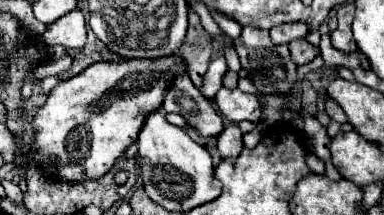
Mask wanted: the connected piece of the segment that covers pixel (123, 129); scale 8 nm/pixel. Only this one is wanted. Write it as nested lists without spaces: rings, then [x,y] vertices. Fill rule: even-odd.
[[[181,54],[155,60],[95,62],[79,76],[61,82],[49,92],[45,106],[33,118],[33,158],[53,180],[85,182],[97,180],[137,140],[145,114],[161,110],[165,86],[173,74],[185,74]]]

